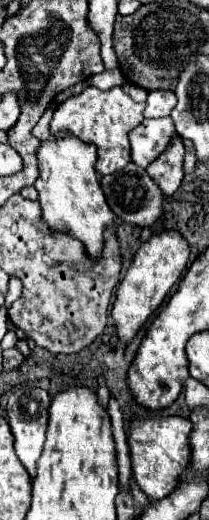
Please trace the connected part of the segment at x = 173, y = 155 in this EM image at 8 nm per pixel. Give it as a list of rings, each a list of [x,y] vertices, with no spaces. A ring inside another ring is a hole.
[[[177,136],[175,140],[171,140],[167,150],[163,154],[159,154],[147,166],[147,174],[151,174],[151,178],[155,178],[155,182],[159,184],[159,188],[167,196],[175,194],[177,188],[181,186],[181,180],[183,180],[183,156],[185,156],[183,140]]]

